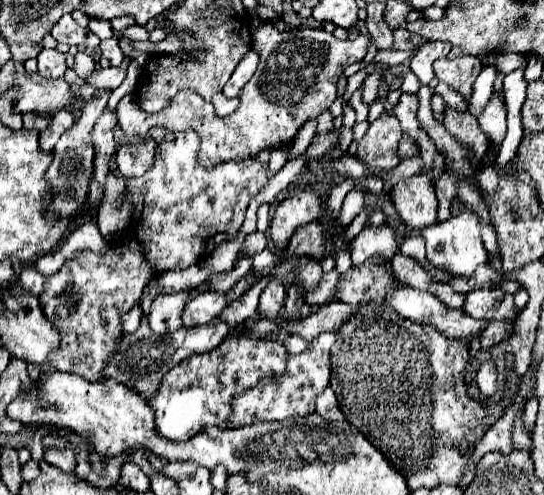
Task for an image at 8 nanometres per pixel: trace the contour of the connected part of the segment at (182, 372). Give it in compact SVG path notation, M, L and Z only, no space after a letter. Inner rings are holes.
M235 334L235 338L227 338L227 342L223 342L223 346L217 346L215 350L211 350L211 354L195 354L195 356L183 360L179 366L173 366L163 376L163 382L161 382L157 394L149 400L149 406L155 410L155 428L157 428L159 436L173 440L173 442L183 442L183 440L189 440L195 434L203 432L209 426L227 428L227 416L231 414L231 398L237 398L243 390L249 390L263 378L273 378L273 376L285 374L287 358L289 358L287 350L277 338L271 338L271 336L247 338L247 334L243 334L243 338L239 338L239 334Z

